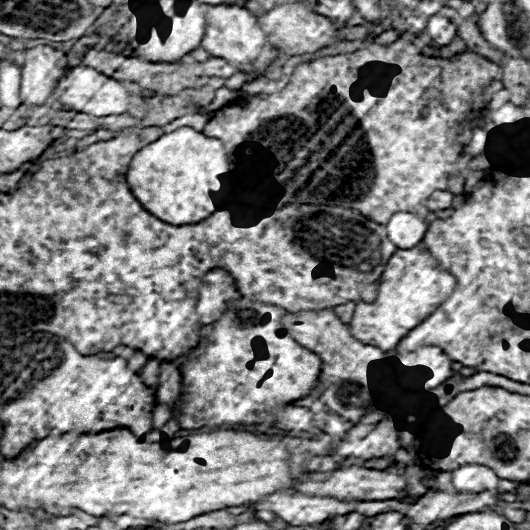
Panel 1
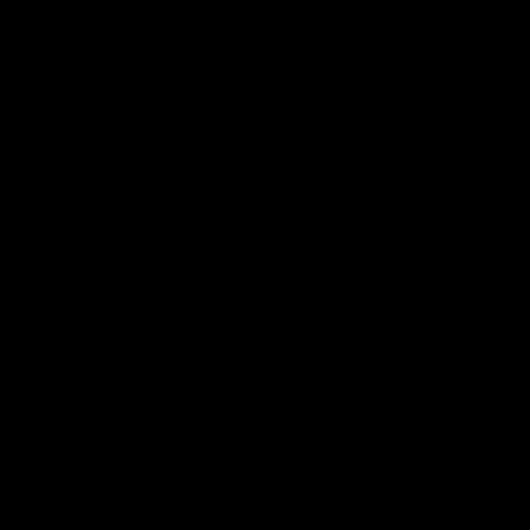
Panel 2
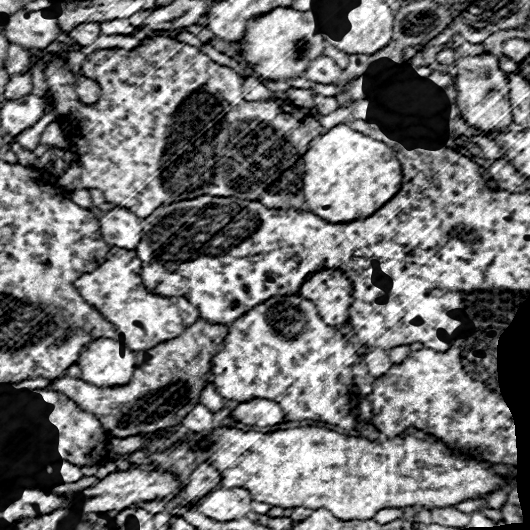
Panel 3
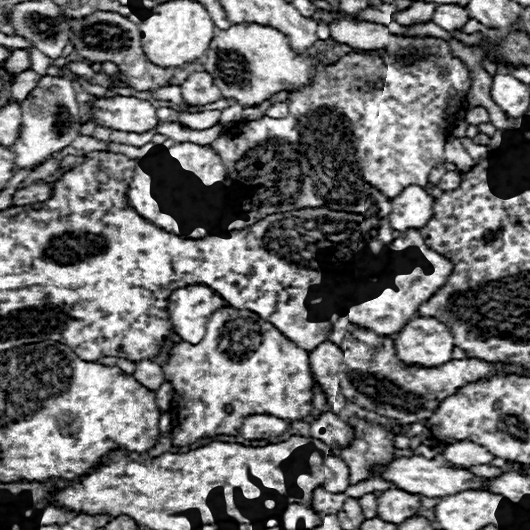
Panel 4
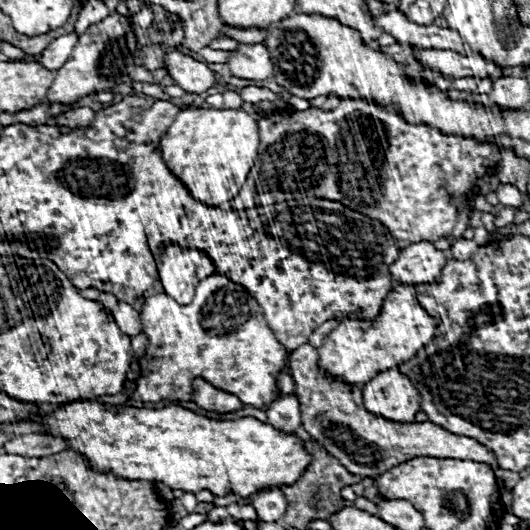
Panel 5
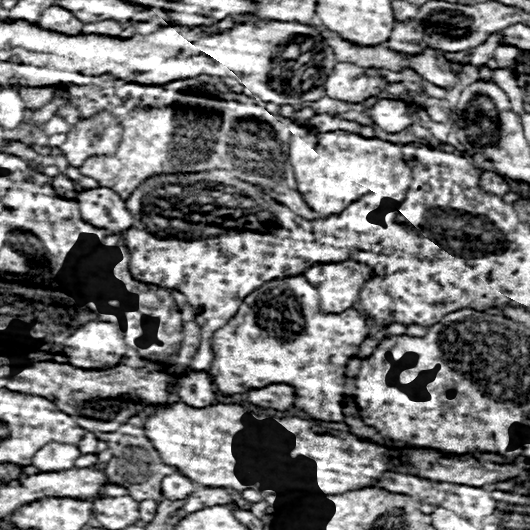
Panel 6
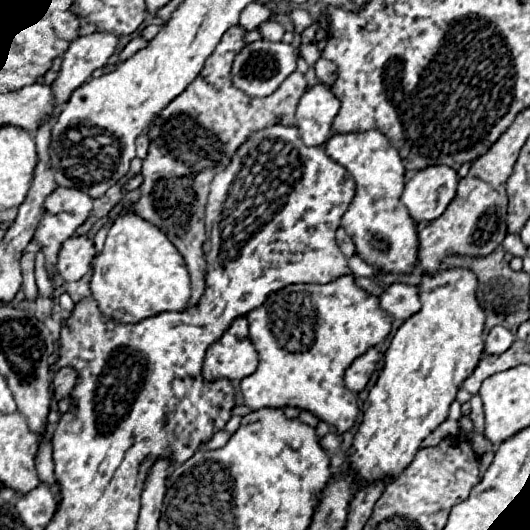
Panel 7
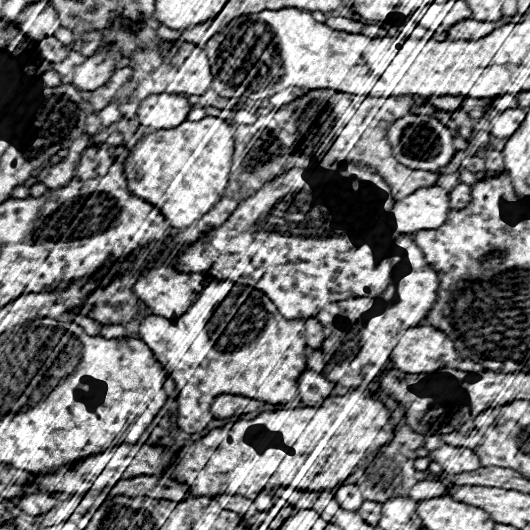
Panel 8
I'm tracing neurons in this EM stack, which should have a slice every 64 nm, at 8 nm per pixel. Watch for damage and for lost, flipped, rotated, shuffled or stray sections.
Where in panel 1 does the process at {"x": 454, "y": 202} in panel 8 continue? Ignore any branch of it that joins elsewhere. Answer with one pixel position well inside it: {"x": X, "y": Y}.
{"x": 441, "y": 200}

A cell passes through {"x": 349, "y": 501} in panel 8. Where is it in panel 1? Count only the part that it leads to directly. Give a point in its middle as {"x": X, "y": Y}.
{"x": 320, "y": 464}

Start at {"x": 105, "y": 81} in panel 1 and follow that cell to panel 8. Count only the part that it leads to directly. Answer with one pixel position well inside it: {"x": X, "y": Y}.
{"x": 160, "y": 112}

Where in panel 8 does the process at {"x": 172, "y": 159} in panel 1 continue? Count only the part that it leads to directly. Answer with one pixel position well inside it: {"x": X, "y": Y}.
{"x": 183, "y": 171}

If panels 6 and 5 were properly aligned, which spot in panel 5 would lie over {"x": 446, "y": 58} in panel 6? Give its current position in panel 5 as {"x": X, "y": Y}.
{"x": 160, "y": 10}

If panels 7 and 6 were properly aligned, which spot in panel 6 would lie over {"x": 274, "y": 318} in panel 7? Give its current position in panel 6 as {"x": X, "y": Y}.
{"x": 290, "y": 295}

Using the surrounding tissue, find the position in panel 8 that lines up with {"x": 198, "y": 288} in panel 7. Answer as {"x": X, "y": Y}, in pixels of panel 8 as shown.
{"x": 206, "y": 225}

